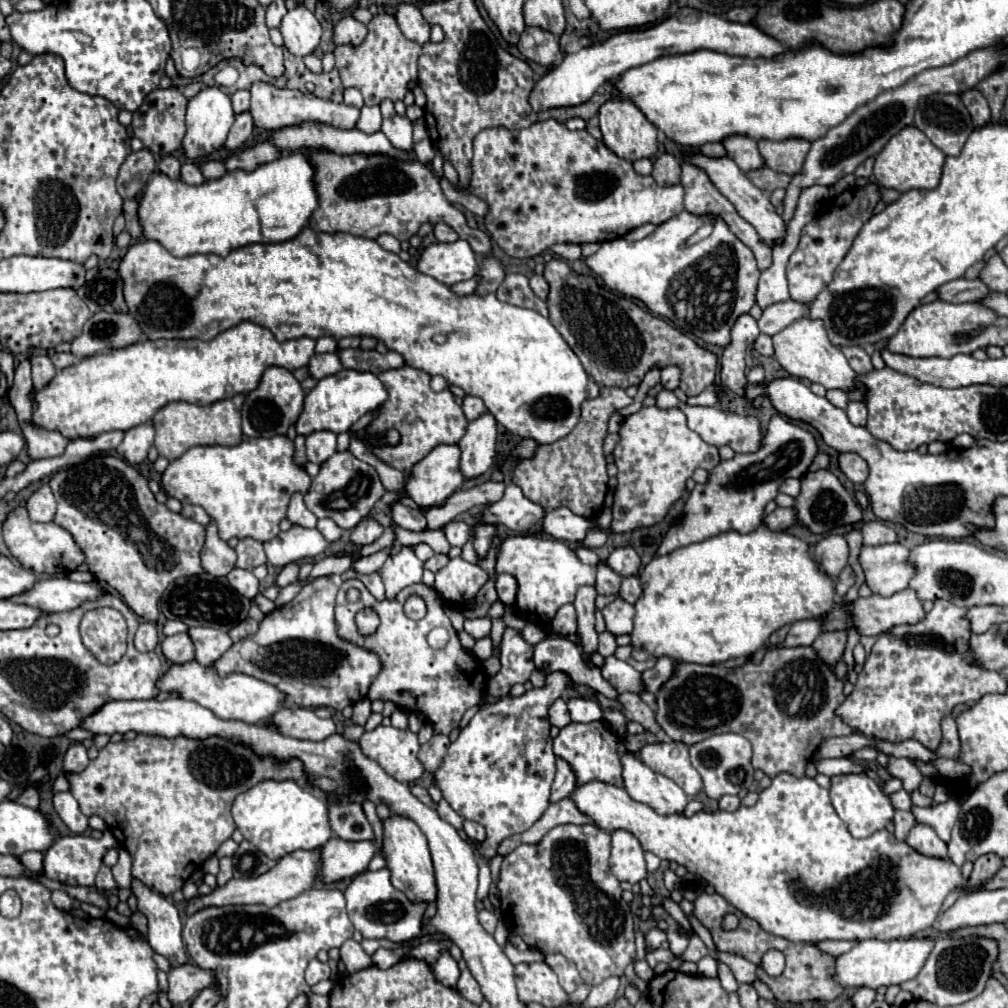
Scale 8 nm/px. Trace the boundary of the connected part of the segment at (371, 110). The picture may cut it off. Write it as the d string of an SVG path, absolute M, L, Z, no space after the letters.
M364 106L356 128L362 130L362 132L378 132L380 130L380 124L382 124L380 108L378 106Z

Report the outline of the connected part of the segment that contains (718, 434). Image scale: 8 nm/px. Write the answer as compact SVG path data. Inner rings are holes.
M662 390L656 394L656 406L658 408L680 408L686 418L688 418L688 426L690 430L694 430L696 434L700 434L700 438L706 444L712 444L716 448L720 446L730 446L734 452L754 452L760 446L762 440L762 432L760 432L760 424L754 416L738 416L738 414L728 414L722 408L714 406L714 408L706 408L706 406L688 406L684 402L680 402L674 392Z

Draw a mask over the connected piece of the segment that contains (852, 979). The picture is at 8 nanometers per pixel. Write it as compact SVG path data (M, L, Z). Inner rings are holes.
M898 938L898 940L890 940L890 942L882 942L882 940L862 940L856 942L856 946L846 952L840 954L836 958L836 966L834 966L834 980L842 986L842 988L880 988L880 986L892 986L892 984L902 984L906 980L916 978L916 974L920 972L920 968L924 966L926 958L930 956L934 948L934 940L924 938Z

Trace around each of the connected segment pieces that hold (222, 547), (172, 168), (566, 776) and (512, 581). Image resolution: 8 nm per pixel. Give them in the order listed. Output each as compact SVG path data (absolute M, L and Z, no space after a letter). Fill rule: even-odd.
M214 520L206 530L206 542L200 558L202 558L202 568L212 576L226 576L234 568L236 552L224 540L218 538Z
M166 156L166 158L162 158L160 162L158 162L158 170L162 172L162 174L166 174L168 178L172 178L172 180L178 180L180 178L180 160L176 160L174 156Z
M556 758L556 778L552 784L550 802L558 802L558 800L570 796L574 788L576 788L576 774L572 772L572 766L566 760Z
M498 574L496 580L496 590L498 590L498 598L506 604L512 606L516 602L516 592L518 592L518 582L512 574Z

